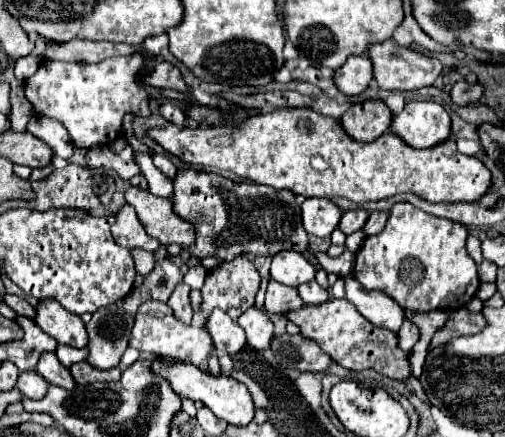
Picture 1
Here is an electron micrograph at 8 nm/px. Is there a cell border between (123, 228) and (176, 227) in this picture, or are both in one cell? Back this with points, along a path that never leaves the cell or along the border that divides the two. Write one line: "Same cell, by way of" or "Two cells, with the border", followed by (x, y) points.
Two cells, with the border (127, 203), (135, 209), (139, 222), (144, 226), (147, 234), (151, 238), (157, 239), (162, 245)

